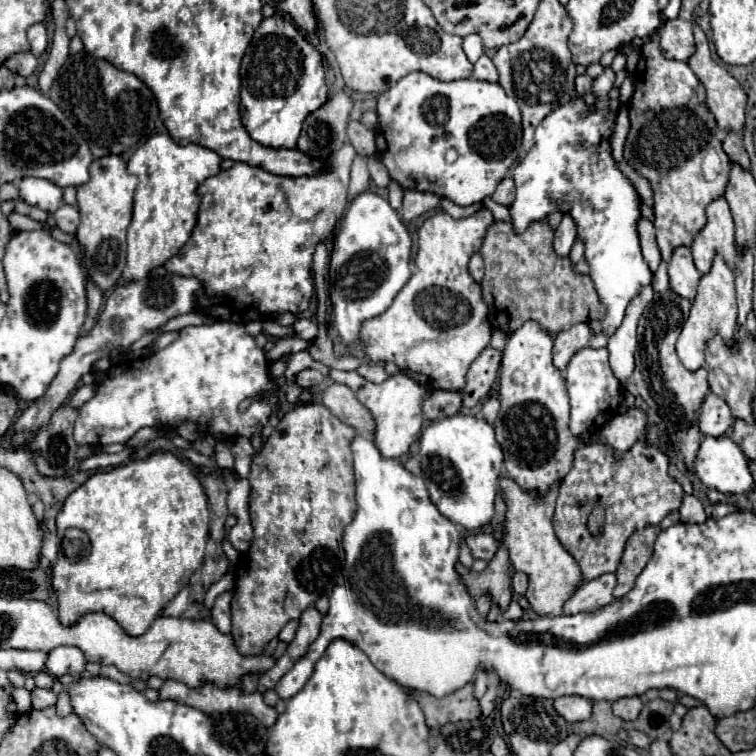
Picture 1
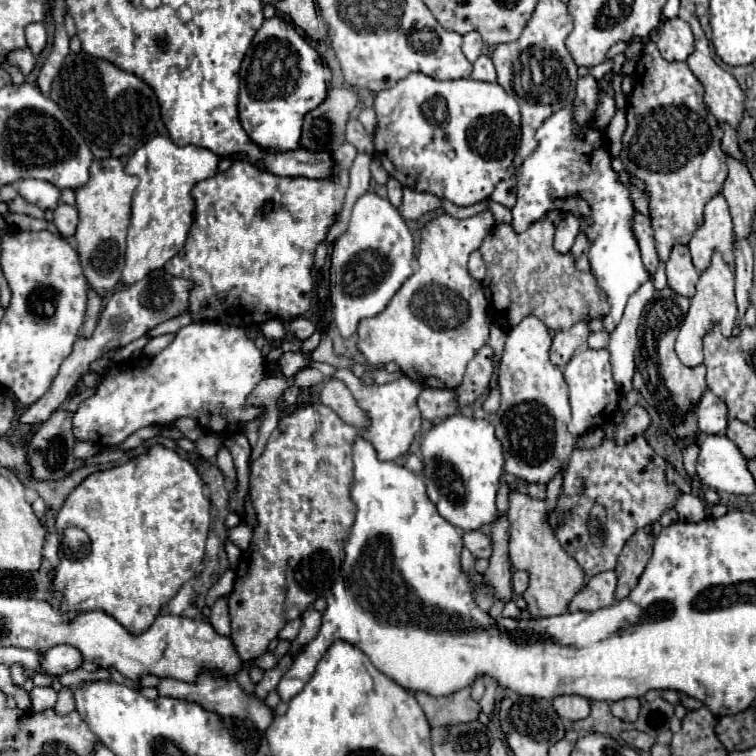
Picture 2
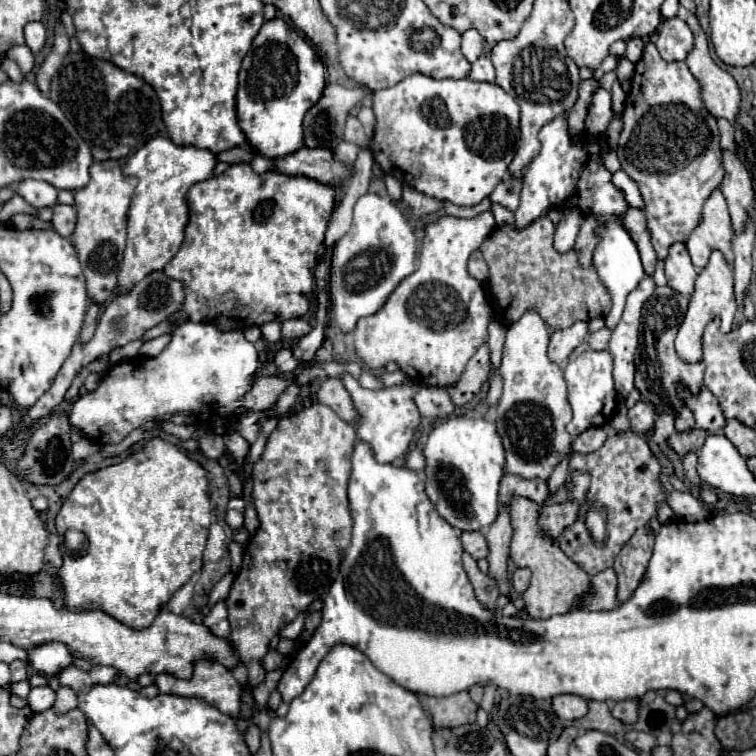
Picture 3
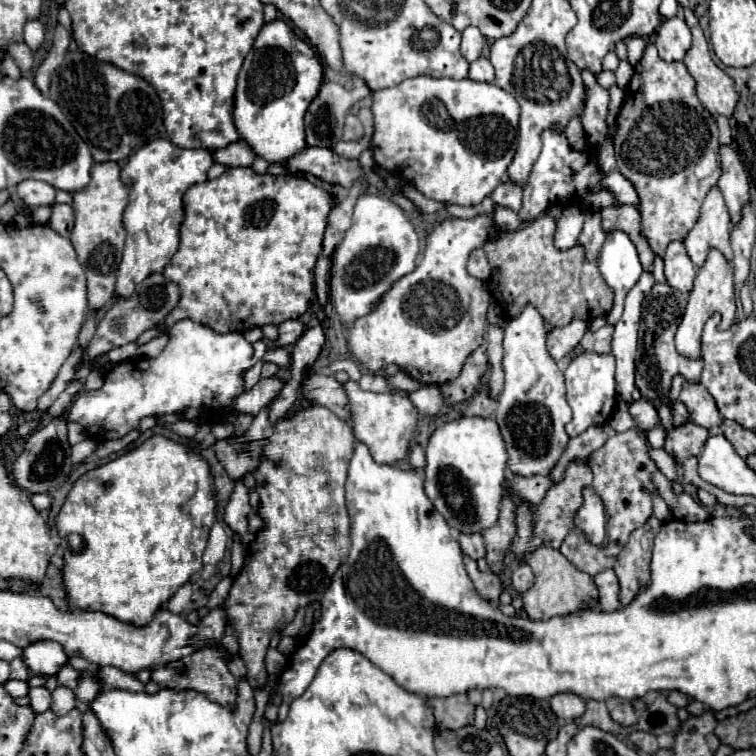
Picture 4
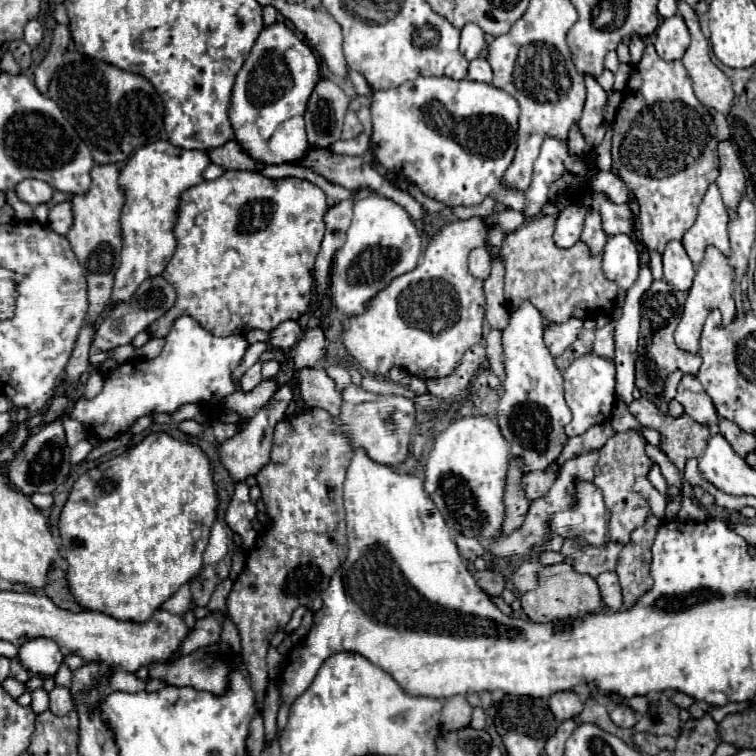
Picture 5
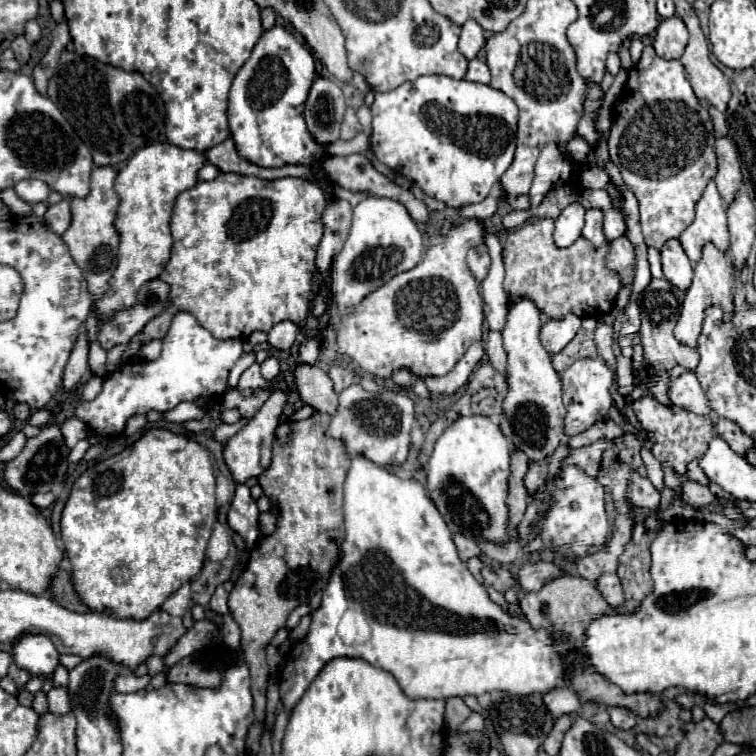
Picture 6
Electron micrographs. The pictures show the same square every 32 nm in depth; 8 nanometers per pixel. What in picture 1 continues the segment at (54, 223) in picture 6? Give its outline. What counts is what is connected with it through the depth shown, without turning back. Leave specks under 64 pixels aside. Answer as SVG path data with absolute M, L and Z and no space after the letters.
M62 204L56 212L54 212L54 220L56 220L56 226L66 232L66 234L74 234L80 220L78 220L78 208L76 206L68 206L68 204Z

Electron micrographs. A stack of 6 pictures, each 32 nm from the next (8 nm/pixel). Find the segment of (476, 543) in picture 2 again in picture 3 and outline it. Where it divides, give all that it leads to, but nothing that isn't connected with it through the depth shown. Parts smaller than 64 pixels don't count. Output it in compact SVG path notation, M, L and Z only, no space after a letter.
M464 532L460 536L460 542L462 542L462 548L474 560L480 560L480 558L486 558L488 556L488 546L486 546L486 540L484 540L482 532Z

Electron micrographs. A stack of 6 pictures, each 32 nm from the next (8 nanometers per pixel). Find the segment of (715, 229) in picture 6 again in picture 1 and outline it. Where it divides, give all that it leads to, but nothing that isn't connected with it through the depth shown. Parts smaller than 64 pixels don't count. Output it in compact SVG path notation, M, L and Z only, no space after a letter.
M716 198L706 206L706 226L692 240L692 258L694 266L704 274L710 270L714 254L722 254L726 264L734 270L738 252L734 242L734 222L730 216L728 202L724 198Z

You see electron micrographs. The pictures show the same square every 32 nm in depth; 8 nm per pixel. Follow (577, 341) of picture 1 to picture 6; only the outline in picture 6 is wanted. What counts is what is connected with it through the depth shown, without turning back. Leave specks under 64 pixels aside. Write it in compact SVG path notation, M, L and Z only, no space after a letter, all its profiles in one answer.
M566 314L564 318L548 318L540 328L542 346L556 354L560 352L580 330L580 318L576 314Z

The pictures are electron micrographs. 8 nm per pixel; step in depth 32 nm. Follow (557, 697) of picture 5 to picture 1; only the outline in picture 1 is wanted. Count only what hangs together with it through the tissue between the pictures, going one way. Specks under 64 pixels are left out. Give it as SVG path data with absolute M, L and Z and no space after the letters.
M560 696L554 700L554 708L568 722L586 720L592 714L592 702L580 696Z

